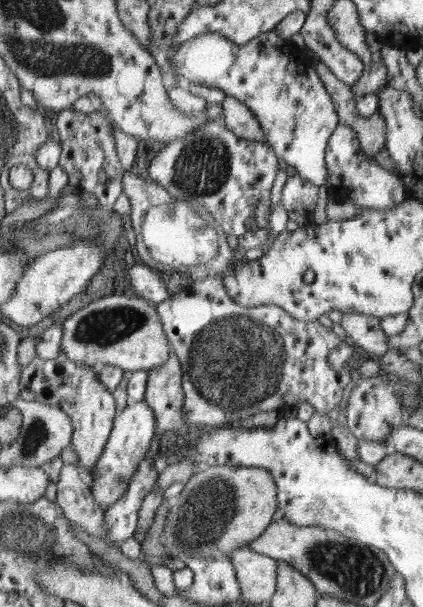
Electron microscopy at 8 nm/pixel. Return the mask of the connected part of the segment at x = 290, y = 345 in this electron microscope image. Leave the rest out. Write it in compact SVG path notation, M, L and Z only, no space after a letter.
M211 276L200 279L191 278L191 281L185 285L185 287L182 287L179 292L171 294L169 299L165 299L162 303L157 304L156 308L162 323L165 325L166 335L170 339L173 351L182 363L182 387L186 395L183 416L186 417L190 425L190 431L197 431L199 428L205 426L207 428L228 426L233 420L243 420L258 412L280 410L283 413L288 413L302 402L309 402L319 414L323 414L323 412L327 414L331 412L337 404L341 403L343 396L345 396L345 390L347 390L347 384L353 382L353 380L339 380L339 371L335 371L329 366L329 354L342 342L337 334L333 334L333 331L329 332L327 327L317 320L315 320L315 322L295 320L286 309L281 308L281 306L277 304L261 304L261 306L245 308L245 306L241 306L241 304L230 296L226 285L223 284L223 278L221 276Z

